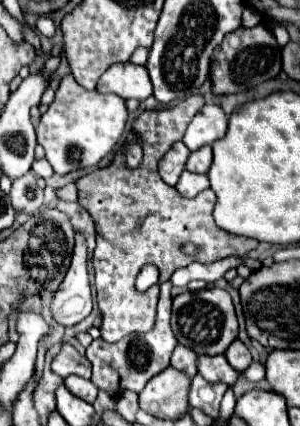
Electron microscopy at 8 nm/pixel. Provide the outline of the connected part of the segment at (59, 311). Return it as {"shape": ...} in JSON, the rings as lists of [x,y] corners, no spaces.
{"shape":[[[75,230],[73,262],[67,270],[65,280],[53,296],[51,304],[53,318],[59,324],[73,326],[91,314],[91,288],[87,274],[87,242],[83,232]]]}

